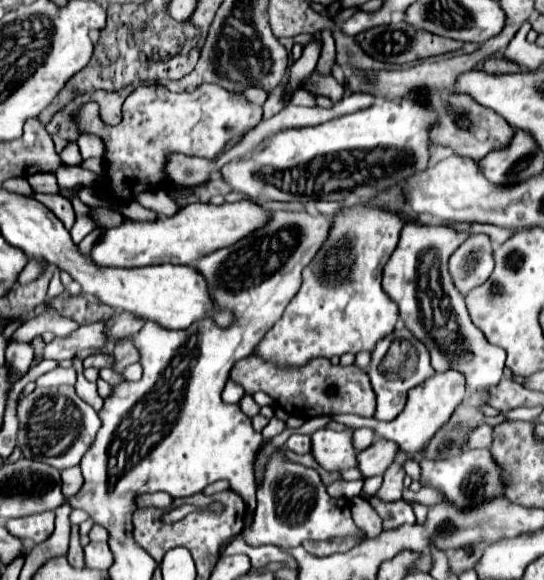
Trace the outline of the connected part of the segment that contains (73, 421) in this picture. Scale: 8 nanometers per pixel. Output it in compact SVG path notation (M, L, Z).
M74 386L36 388L20 402L18 420L18 444L22 448L22 454L46 462L58 470L78 466L82 456L92 446L96 432L100 430L98 412L76 394Z

